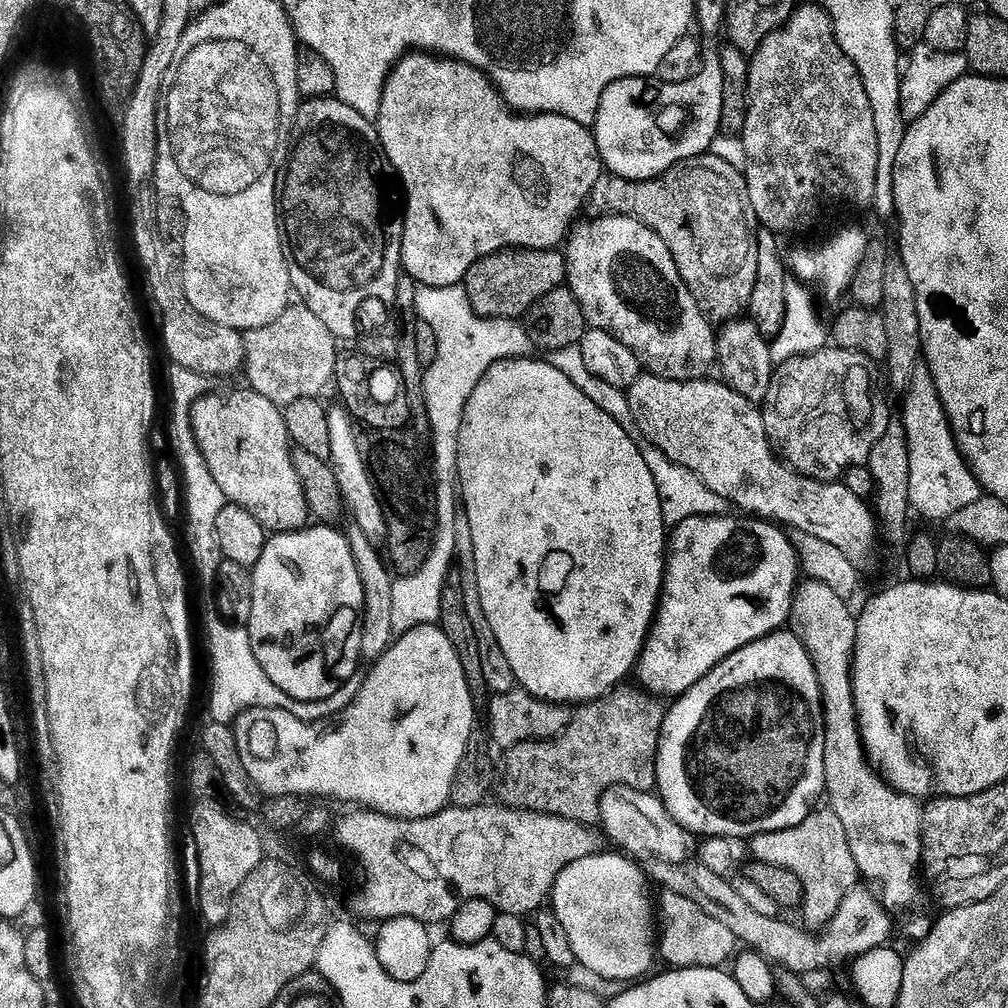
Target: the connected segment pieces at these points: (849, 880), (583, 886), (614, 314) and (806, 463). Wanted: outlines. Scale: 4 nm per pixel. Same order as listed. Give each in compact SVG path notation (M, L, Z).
M788 828L782 831L764 832L753 837L750 841L751 856L757 863L770 864L778 868L788 868L802 882L802 913L808 918L818 918L821 922L829 921L836 914L842 898L849 890L854 888L859 881L859 867L854 862L851 854L843 850L841 845L830 846L828 842L822 842L810 850L802 848L796 850L794 844L790 844Z
M601 850L593 856L578 858L565 864L562 871L556 873L556 880L552 883L550 912L555 917L558 928L569 940L577 965L588 967L604 978L636 982L653 971L654 904L653 901L652 904L648 901L648 892L644 889L644 876L640 873L639 866L630 860L623 860L619 856L621 853L616 852Z
M597 216L597 220L577 223L566 240L566 284L580 303L585 321L593 329L611 332L639 356L651 375L667 380L705 379L708 367L717 363L717 333L684 285L666 242L629 216Z
M828 346L823 351L792 357L777 368L772 385L764 396L762 415L764 431L780 439L779 451L783 459L809 480L825 482L839 481L849 468L863 465L882 428L882 420L880 422L876 417L876 392L872 389L874 368L869 358L863 352Z

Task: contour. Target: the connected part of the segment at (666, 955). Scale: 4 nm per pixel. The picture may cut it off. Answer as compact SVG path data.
M667 890L659 894L661 895L660 904L658 900L659 959L661 956L668 963L665 965L678 968L711 970L727 965L728 955L730 960L738 948L738 941L730 934L730 930L726 930L722 922L710 918L710 914L706 914L706 910L699 908L690 898Z

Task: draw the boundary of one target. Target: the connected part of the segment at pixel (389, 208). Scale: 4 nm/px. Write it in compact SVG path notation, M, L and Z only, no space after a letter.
M388 170L384 180L382 176L382 194L376 205L376 232L380 235L380 265L376 268L376 272L372 272L369 280L350 286L350 290L336 289L333 295L323 296L322 305L326 306L328 310L327 312L321 311L319 318L326 326L328 333L337 341L352 340L355 336L361 335L360 311L366 299L376 300L377 303L382 303L388 309L394 305L396 291L400 288L400 276L402 277L400 247L404 237L404 217L402 215L401 188L400 175L394 170Z

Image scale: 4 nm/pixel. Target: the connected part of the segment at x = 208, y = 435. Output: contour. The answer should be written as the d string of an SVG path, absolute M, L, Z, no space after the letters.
M251 390L232 392L219 400L213 394L197 399L192 406L192 434L204 455L214 482L224 491L225 501L240 504L272 534L301 531L309 523L310 513L304 488L292 465L290 437L281 409Z

